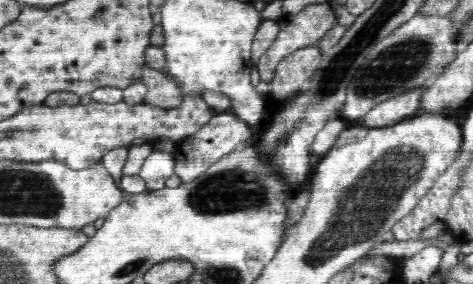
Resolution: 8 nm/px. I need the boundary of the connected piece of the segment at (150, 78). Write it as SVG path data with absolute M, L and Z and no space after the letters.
M145 66L140 79L147 87L144 103L154 108L174 108L184 100L177 82L163 70L157 71Z

